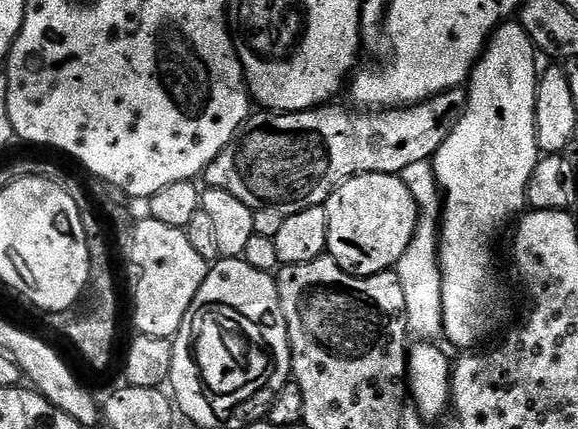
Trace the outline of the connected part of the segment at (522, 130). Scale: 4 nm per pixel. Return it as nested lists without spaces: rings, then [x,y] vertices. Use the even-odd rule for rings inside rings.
[[[519,23],[500,25],[485,42],[485,52],[469,74],[465,109],[451,135],[439,147],[431,164],[437,176],[437,187],[443,198],[439,218],[439,258],[443,291],[443,334],[457,351],[473,351],[484,337],[489,337],[501,321],[497,302],[497,277],[493,274],[493,244],[501,228],[526,208],[527,183],[539,160],[535,135],[535,99],[537,98],[537,57],[539,50]]]

